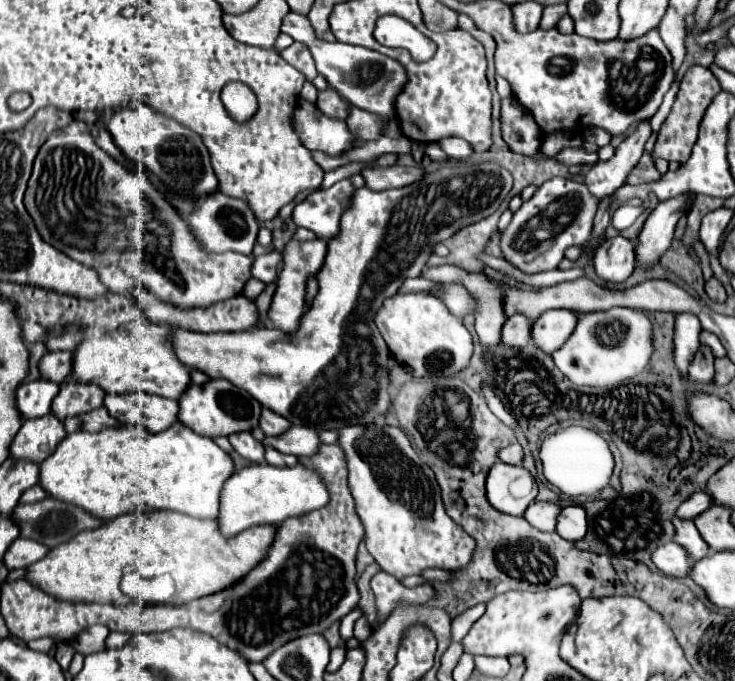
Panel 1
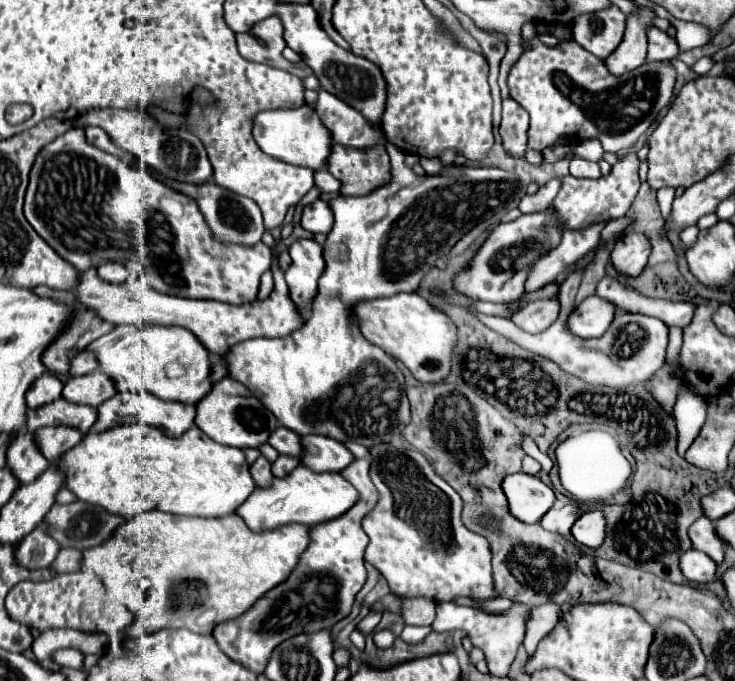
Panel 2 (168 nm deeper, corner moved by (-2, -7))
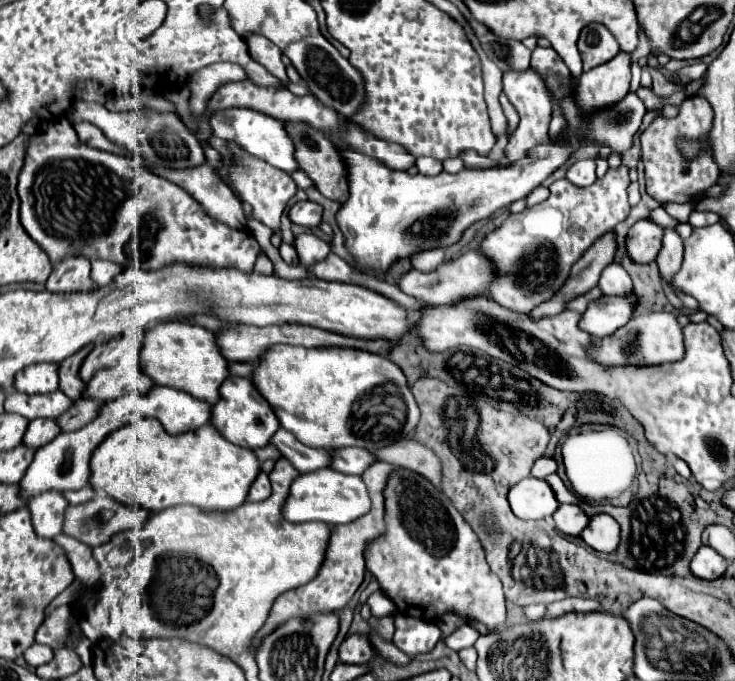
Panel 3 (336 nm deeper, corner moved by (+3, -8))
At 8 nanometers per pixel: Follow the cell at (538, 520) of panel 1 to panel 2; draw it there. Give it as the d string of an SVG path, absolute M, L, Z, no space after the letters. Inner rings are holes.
M566 504L566 506L552 506L544 518L540 518L540 526L548 532L556 532L564 538L570 538L570 528L576 522L576 518L580 516L580 508L578 504Z

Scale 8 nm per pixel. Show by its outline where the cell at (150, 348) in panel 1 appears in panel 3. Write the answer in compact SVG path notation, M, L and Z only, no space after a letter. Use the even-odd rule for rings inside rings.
M165 323L149 329L143 341L141 361L145 365L145 373L157 385L183 389L211 405L219 401L219 387L229 377L229 361L221 355L215 333L199 325Z

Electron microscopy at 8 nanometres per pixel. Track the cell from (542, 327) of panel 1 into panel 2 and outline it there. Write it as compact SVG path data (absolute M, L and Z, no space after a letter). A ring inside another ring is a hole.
M588 296L574 312L568 316L566 324L574 336L580 338L598 338L606 332L614 318L616 306L598 296Z

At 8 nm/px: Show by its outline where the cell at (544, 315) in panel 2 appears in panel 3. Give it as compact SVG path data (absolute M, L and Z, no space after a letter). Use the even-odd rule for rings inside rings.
M607 231L605 235L601 235L591 249L587 249L587 253L573 265L571 269L571 277L567 279L567 283L557 291L557 295L549 301L545 301L543 305L535 307L531 311L531 317L539 319L543 315L557 315L565 309L565 303L571 297L577 297L581 293L587 293L591 287L595 287L599 283L601 271L613 263L615 259L615 251L617 251L617 239L615 239L615 231Z

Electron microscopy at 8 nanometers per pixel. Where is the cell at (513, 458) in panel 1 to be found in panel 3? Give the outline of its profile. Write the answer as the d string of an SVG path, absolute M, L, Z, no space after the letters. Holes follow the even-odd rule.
M541 457L541 459L535 461L531 475L537 477L537 479L545 479L547 475L551 475L555 471L557 471L557 461L555 459L549 459L549 457Z

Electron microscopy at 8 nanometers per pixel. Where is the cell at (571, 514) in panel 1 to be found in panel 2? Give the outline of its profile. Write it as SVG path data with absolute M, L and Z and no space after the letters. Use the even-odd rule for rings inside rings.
M598 510L586 512L572 526L572 536L588 548L598 548L604 542L604 534L606 534L604 524L606 524L606 520L604 520L602 512L598 512Z

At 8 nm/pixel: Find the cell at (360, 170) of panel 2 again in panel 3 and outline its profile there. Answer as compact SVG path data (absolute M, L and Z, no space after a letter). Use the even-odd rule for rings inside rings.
M285 123L285 129L289 133L289 137L295 141L295 159L301 171L305 171L309 175L309 179L313 181L315 189L325 195L327 199L345 203L349 197L349 187L347 187L347 171L345 171L345 163L337 151L337 147L319 131L313 129L307 123Z

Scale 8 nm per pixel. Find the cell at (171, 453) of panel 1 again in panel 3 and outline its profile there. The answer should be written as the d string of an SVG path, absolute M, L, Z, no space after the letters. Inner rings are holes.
M137 419L111 435L93 451L91 457L91 485L105 491L119 503L137 505L147 511L163 511L175 505L197 505L203 509L229 511L245 503L251 483L261 471L261 463L253 449L229 443L211 423L195 431L169 435L157 419Z

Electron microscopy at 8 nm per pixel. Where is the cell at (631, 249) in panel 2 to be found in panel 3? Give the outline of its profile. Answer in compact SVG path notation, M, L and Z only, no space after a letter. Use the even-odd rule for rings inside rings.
M649 217L637 221L627 235L627 255L635 263L655 261L663 241L663 227L653 223Z

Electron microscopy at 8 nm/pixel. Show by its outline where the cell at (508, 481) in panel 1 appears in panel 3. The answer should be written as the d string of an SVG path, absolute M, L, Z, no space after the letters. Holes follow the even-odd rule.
M527 477L509 491L509 503L519 519L545 519L555 513L559 501L545 479Z

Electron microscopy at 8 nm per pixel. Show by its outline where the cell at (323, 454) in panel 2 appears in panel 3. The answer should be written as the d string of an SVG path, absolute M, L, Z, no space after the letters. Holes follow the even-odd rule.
M347 447L347 449L337 449L331 451L333 455L333 469L341 473L351 473L351 475L361 475L367 465L373 465L377 461L375 453L371 449L363 447Z

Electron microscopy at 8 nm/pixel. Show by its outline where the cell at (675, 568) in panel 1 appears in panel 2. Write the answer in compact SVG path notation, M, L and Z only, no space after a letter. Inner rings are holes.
M688 550L684 556L680 556L680 572L694 584L704 584L714 580L716 576L716 562L708 558L704 552Z

